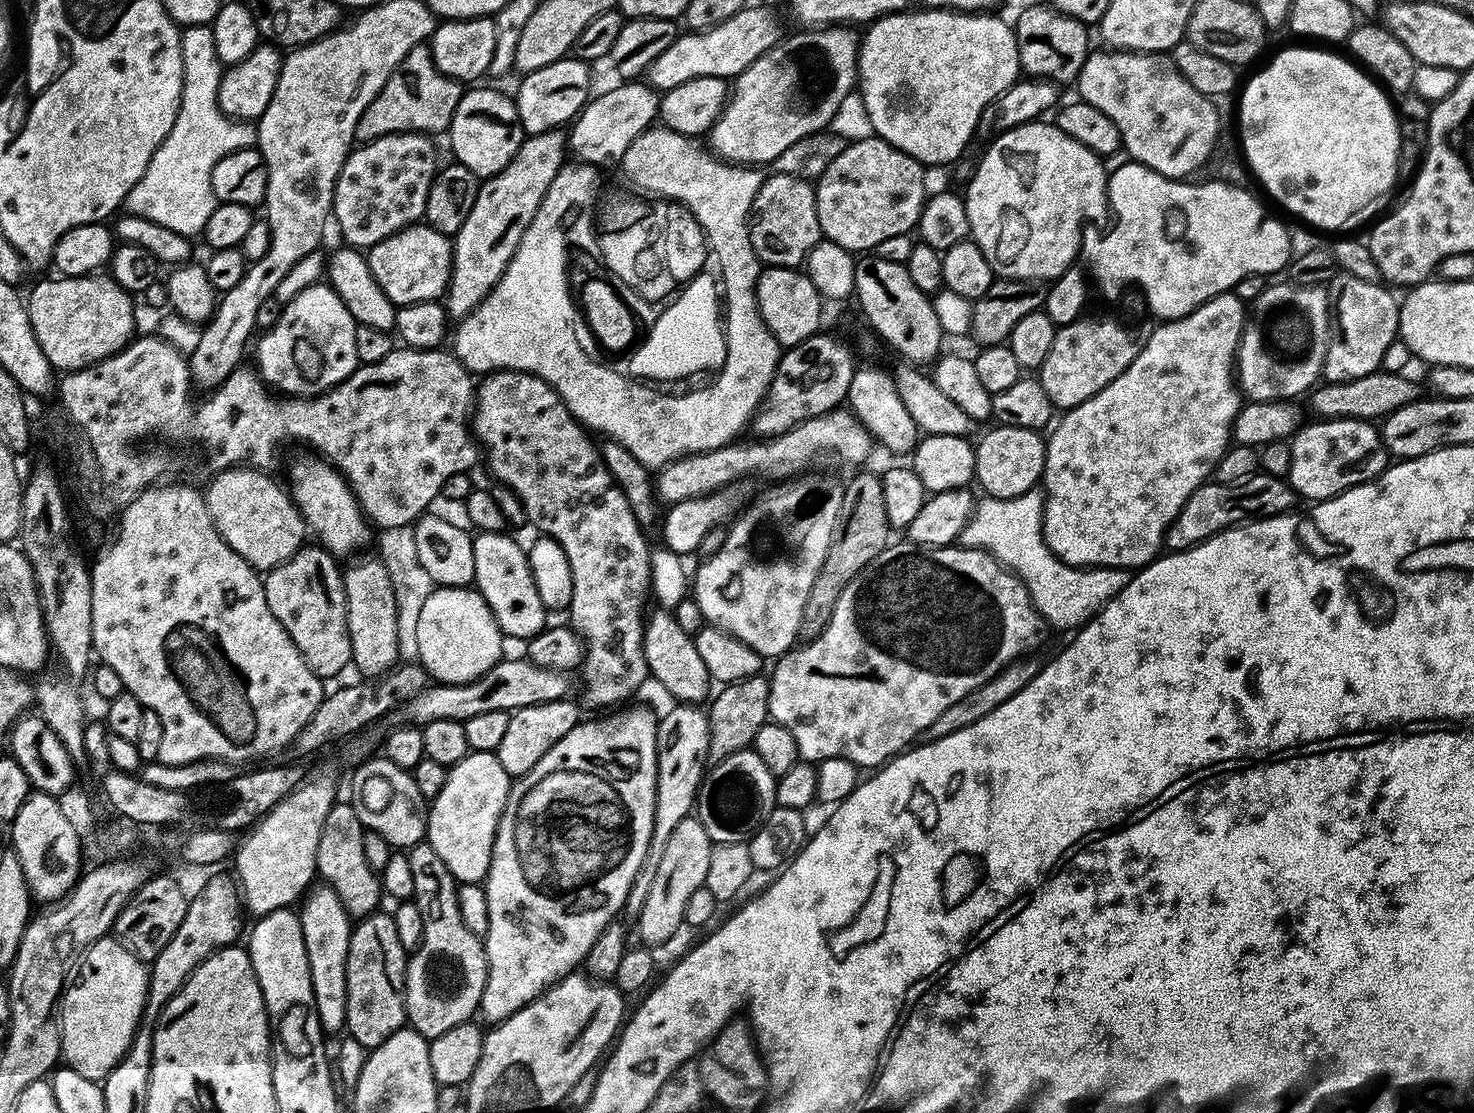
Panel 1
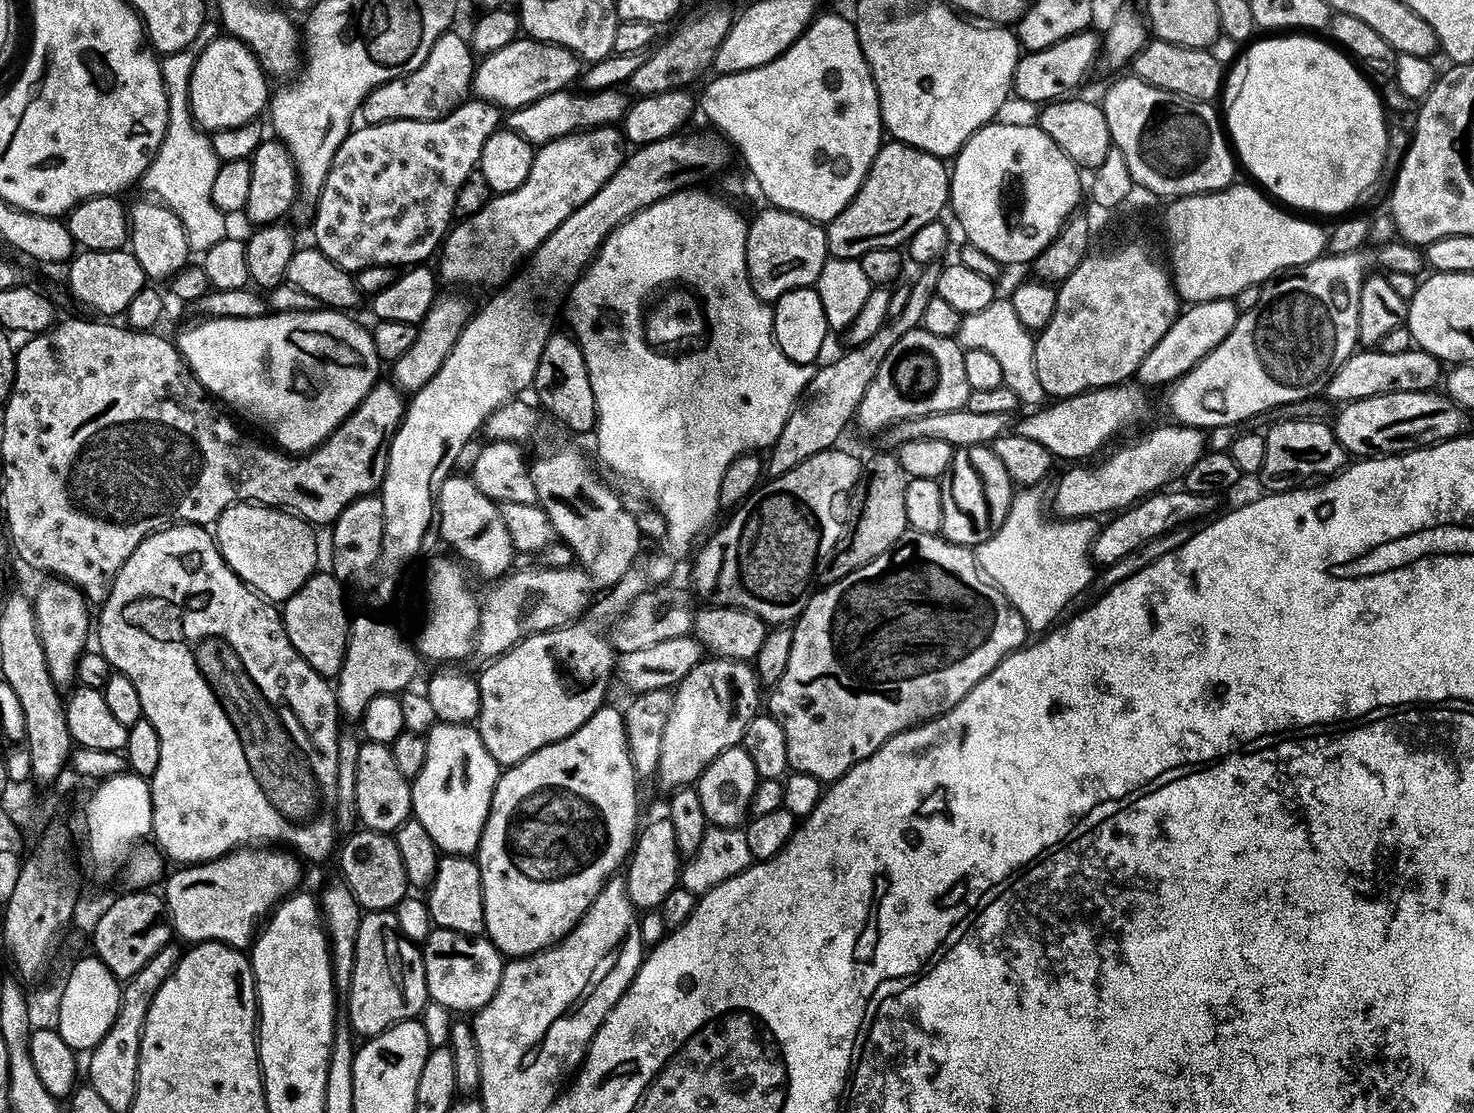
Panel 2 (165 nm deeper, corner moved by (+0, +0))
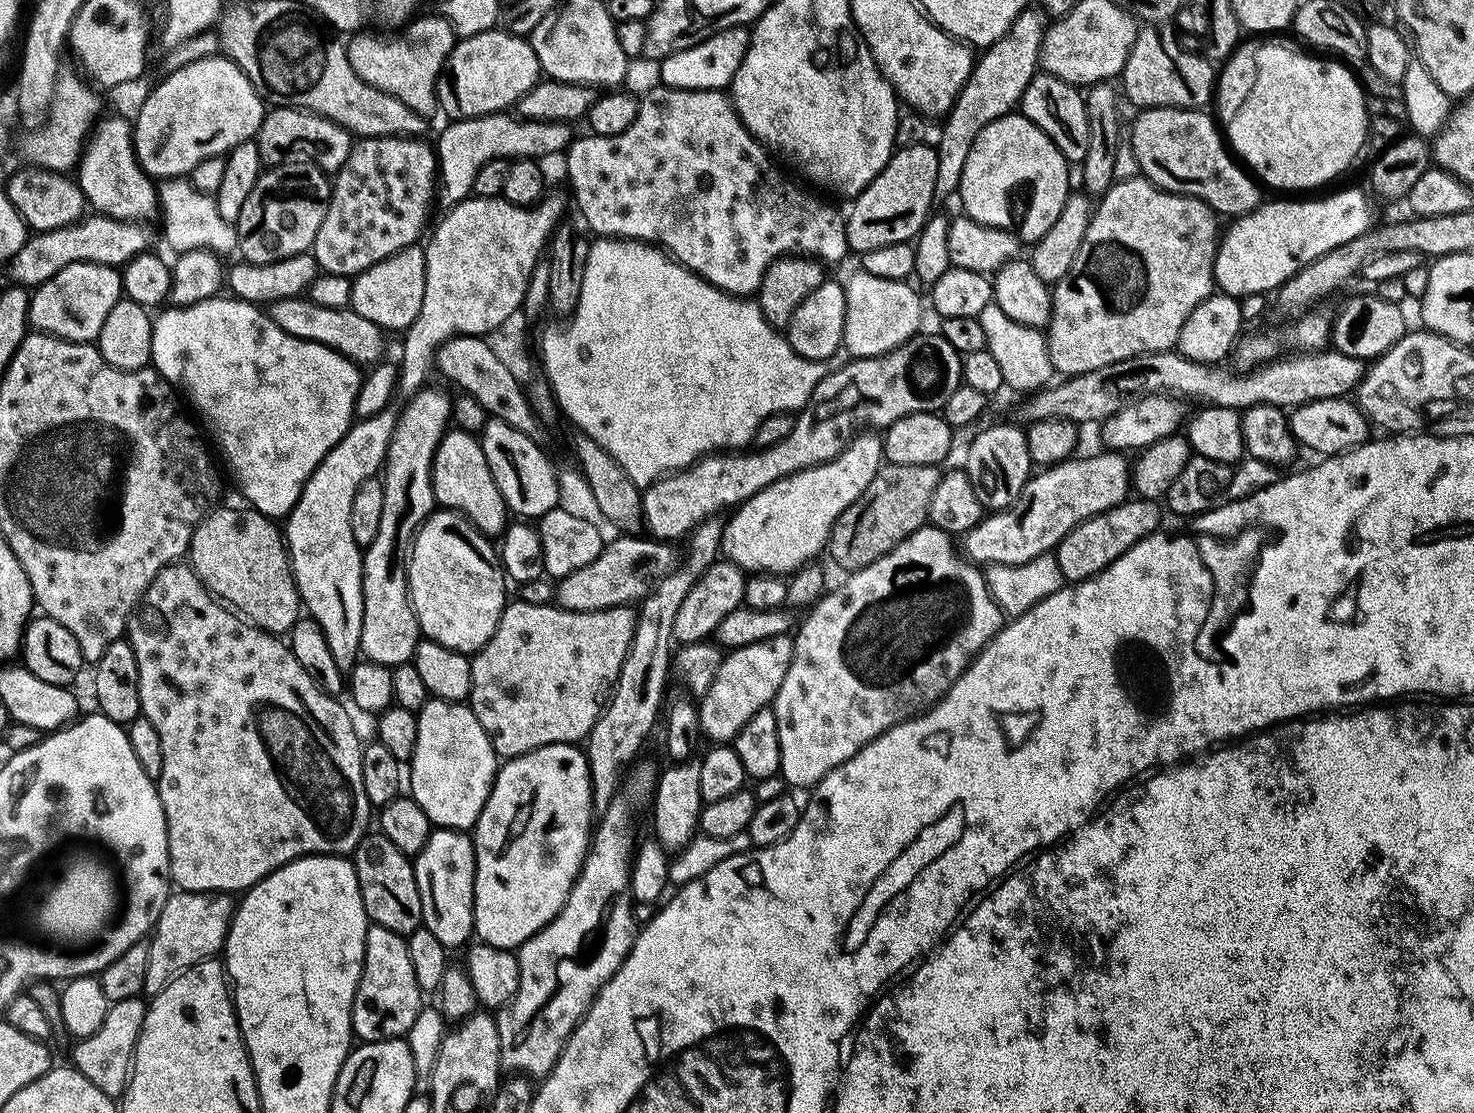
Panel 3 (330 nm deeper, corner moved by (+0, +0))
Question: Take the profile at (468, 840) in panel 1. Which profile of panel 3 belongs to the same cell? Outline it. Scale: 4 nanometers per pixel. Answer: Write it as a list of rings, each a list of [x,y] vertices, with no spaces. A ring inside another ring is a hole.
[[[432,698],[418,715],[418,750],[410,762],[411,767],[416,767],[411,799],[426,810],[437,829],[475,829],[496,784],[498,757],[494,746],[467,703],[451,704]]]

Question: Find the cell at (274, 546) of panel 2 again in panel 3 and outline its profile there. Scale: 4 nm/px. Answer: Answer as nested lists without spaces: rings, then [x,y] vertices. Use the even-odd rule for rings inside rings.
[[[216,510],[205,515],[197,526],[196,533],[192,535],[190,549],[192,571],[215,599],[235,610],[245,620],[264,632],[271,632],[273,636],[287,637],[294,625],[302,619],[302,603],[299,590],[296,588],[295,574],[292,572],[292,562],[289,560],[285,533],[278,527],[277,521],[268,519],[261,512],[220,511]]]

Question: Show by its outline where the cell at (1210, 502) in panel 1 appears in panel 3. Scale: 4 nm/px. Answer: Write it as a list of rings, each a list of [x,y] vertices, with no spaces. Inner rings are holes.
[[[1129,498],[1117,508],[1098,514],[1074,529],[1054,552],[1065,581],[1072,586],[1083,584],[1085,580],[1099,576],[1107,568],[1114,566],[1118,558],[1134,550],[1134,546],[1138,546],[1138,542],[1142,542],[1147,536],[1157,535],[1161,531],[1159,507],[1161,505],[1155,500]]]

